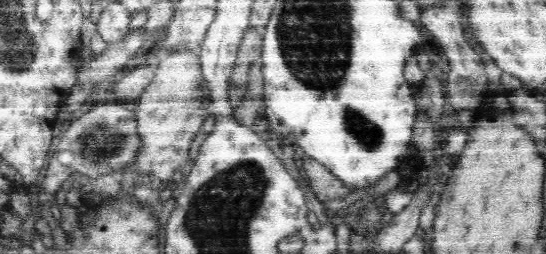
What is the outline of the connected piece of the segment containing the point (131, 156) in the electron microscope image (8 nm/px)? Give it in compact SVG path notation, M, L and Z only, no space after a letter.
M109 96L109 102L97 104L87 114L69 120L59 135L61 138L55 144L55 151L49 155L49 168L41 178L39 193L59 192L63 182L75 172L90 179L97 179L113 172L123 173L123 170L135 164L135 159L139 158L143 148L135 105L127 101L123 104L121 100L117 102L111 100L115 100L115 97Z

